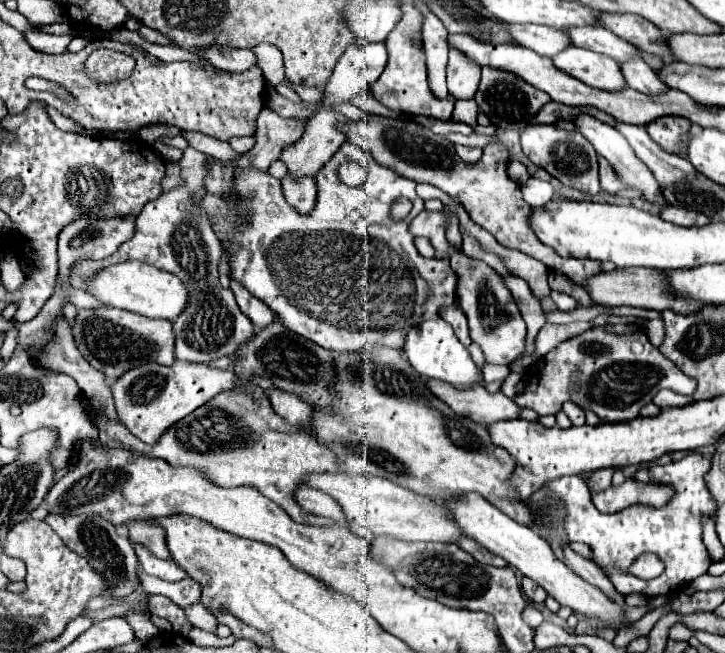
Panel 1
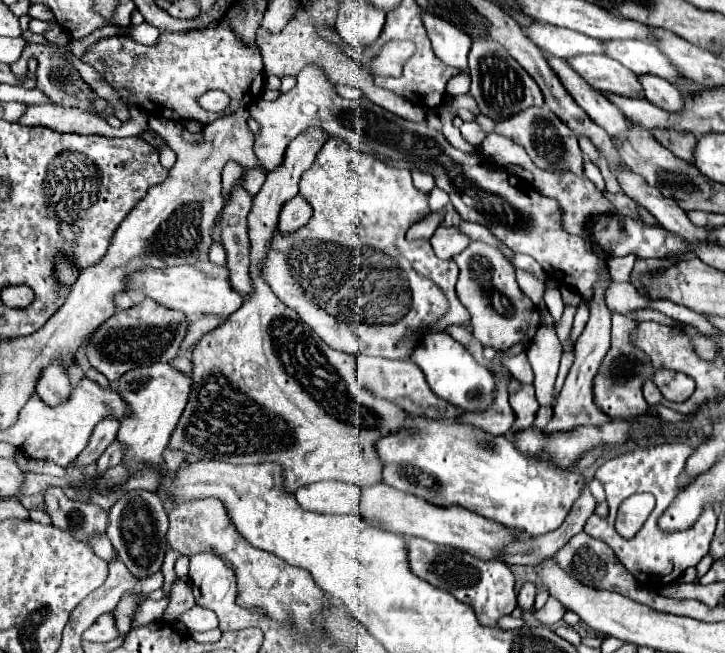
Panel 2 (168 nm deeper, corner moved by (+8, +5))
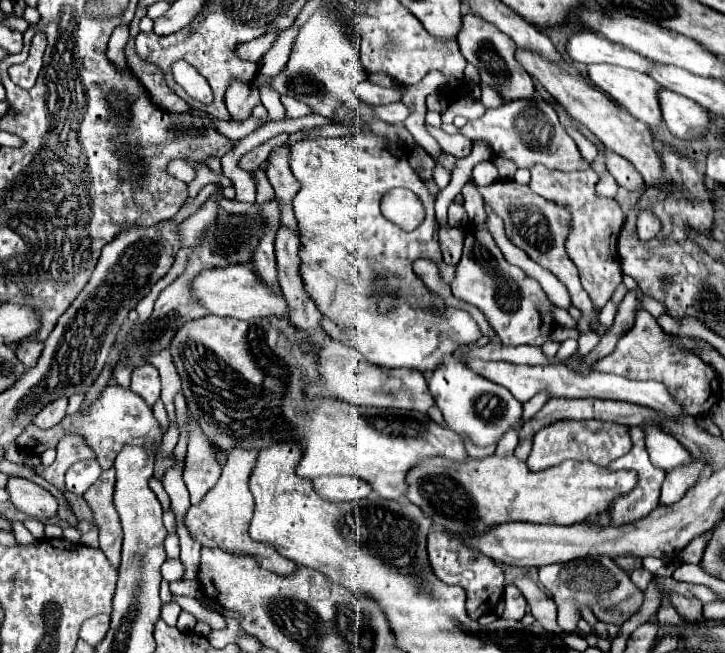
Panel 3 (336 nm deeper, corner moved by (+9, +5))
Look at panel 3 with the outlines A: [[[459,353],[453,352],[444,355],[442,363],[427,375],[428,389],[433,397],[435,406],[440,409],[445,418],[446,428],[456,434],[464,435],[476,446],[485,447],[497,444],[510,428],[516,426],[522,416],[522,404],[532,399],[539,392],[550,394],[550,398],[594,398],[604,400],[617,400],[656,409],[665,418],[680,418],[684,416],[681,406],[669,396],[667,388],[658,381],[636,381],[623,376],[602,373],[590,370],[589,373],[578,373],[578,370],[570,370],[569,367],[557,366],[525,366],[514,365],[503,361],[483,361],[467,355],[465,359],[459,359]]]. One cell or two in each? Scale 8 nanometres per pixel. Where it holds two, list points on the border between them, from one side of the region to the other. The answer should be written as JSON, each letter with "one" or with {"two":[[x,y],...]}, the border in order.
{"A":{"two":[[465,359],[464,361],[472,370],[504,386],[521,404]]}}

